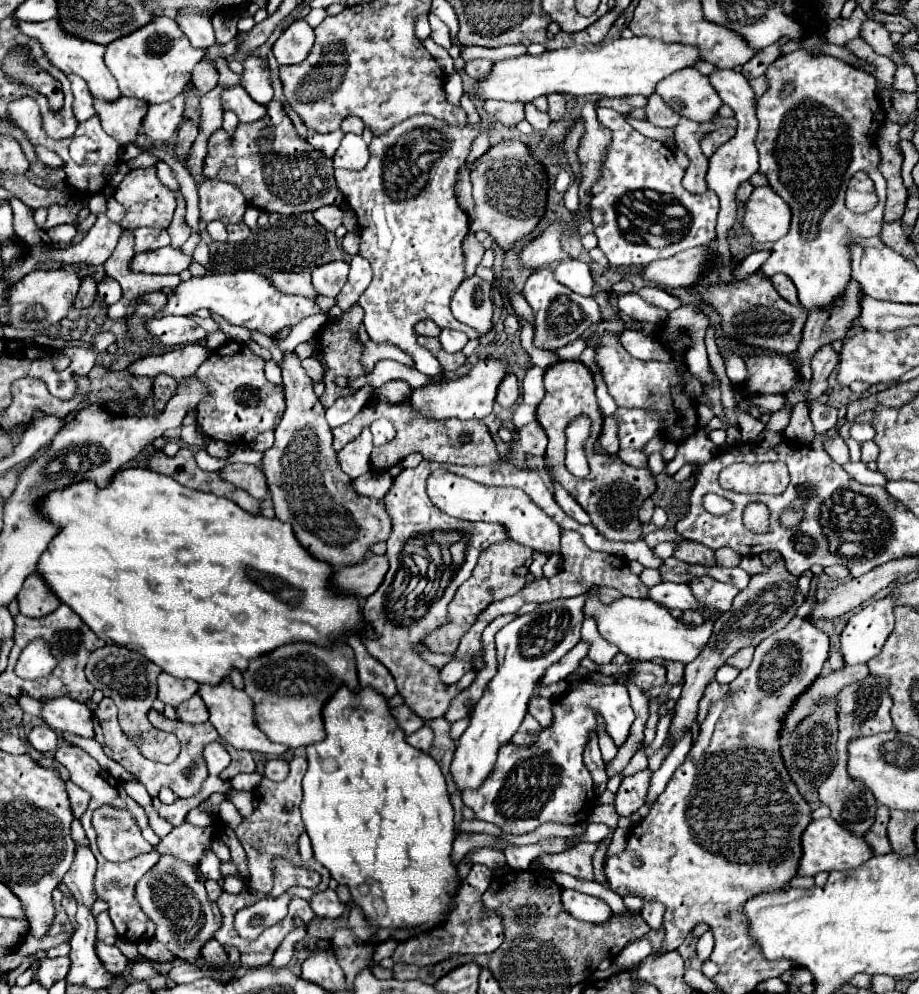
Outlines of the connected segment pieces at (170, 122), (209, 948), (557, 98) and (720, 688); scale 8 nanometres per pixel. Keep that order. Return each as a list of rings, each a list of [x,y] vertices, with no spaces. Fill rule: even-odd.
[[[187,92],[179,94],[175,100],[165,102],[165,104],[157,104],[157,106],[149,106],[149,112],[143,120],[143,132],[157,142],[169,144],[179,122],[183,120],[183,106],[185,106],[185,96]]]
[[[209,940],[201,946],[199,950],[201,958],[205,964],[211,964],[211,966],[223,966],[227,964],[227,954],[223,950],[223,946],[217,942],[217,940]]]
[[[549,94],[547,100],[549,100],[549,112],[547,114],[551,116],[551,120],[561,120],[565,116],[565,108],[567,108],[565,96],[563,94]]]
[[[713,680],[713,682],[707,684],[705,694],[703,694],[701,702],[699,702],[699,716],[697,716],[699,722],[703,722],[703,718],[707,716],[707,708],[709,708],[715,700],[719,700],[719,698],[723,698],[723,696],[727,694],[727,688],[729,688],[727,684],[719,684],[717,680]]]

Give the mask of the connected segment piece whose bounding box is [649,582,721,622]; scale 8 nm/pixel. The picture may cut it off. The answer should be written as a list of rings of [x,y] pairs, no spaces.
[[[661,582],[653,588],[649,588],[649,598],[655,600],[655,602],[661,602],[665,604],[667,608],[679,608],[679,610],[695,610],[703,616],[703,620],[719,620],[721,612],[717,608],[711,608],[711,606],[705,606],[701,604],[691,588],[687,584],[673,584],[673,582]]]

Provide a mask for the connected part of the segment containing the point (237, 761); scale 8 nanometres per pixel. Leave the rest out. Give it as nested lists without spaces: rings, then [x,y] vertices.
[[[223,744],[223,746],[231,754],[231,764],[227,766],[227,770],[223,770],[219,774],[219,778],[235,778],[241,772],[255,772],[255,760],[253,760],[251,752],[235,750],[235,748],[231,748],[231,744]]]

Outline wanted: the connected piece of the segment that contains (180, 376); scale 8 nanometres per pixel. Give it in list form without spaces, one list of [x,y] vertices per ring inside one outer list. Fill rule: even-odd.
[[[189,344],[181,350],[167,352],[163,356],[145,356],[135,360],[127,370],[133,376],[157,376],[157,374],[169,374],[175,376],[177,382],[183,382],[185,378],[193,376],[195,370],[203,360],[207,360],[209,350],[197,344]]]

